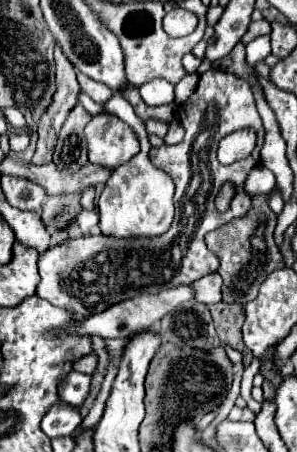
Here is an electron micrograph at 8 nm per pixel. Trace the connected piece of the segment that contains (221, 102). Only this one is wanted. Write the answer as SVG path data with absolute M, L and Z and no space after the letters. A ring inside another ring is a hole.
M208 69L200 75L198 87L190 99L182 103L180 121L186 129L182 143L150 149L150 161L158 169L166 171L176 183L176 217L172 227L158 237L116 239L98 233L50 245L38 259L42 277L36 291L38 297L56 307L66 307L66 311L74 315L92 315L114 303L136 297L138 293L158 293L158 289L166 289L168 285L194 283L218 269L218 257L206 247L204 235L234 217L242 217L250 207L250 193L246 193L244 183L248 173L260 163L260 147L264 141L262 119L244 79L220 69ZM238 129L254 129L258 135L256 147L250 157L222 167L216 159L218 141ZM226 181L236 185L236 197L226 213L218 213L214 197L218 195L218 187Z

